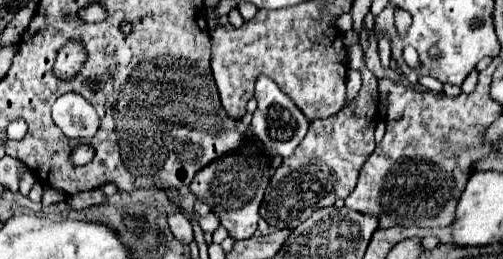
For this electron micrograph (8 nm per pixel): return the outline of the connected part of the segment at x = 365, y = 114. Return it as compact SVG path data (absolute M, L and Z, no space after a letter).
M360 44L348 46L348 60L350 68L362 74L362 90L350 106L342 108L332 118L310 122L310 130L296 148L296 154L284 158L282 166L272 174L260 206L260 216L270 228L296 228L310 218L312 210L334 206L336 200L344 200L354 190L360 168L376 148L374 128L378 122L378 94L368 94L368 68Z

